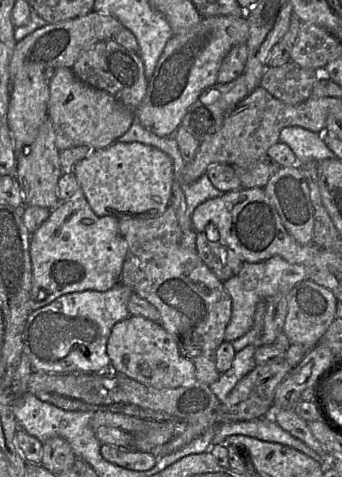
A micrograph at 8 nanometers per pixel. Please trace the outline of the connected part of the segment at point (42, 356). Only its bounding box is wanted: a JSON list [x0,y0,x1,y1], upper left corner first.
[23,284,134,374]

